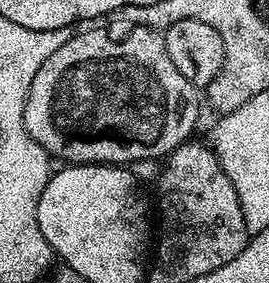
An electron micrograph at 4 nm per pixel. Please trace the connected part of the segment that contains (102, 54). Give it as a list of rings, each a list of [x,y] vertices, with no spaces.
[[[82,28],[77,32],[71,33],[68,44],[60,44],[60,48],[56,48],[56,52],[52,52],[52,56],[48,56],[48,60],[44,60],[44,64],[40,64],[40,72],[36,72],[36,76],[32,80],[32,88],[28,92],[28,100],[24,104],[24,124],[26,125],[26,131],[32,136],[32,140],[36,140],[36,144],[40,144],[44,147],[47,154],[53,156],[55,159],[63,158],[61,161],[66,164],[134,164],[130,162],[142,162],[145,158],[159,158],[159,160],[162,160],[169,156],[169,154],[171,154],[171,152],[173,152],[173,150],[180,144],[191,141],[193,134],[190,133],[193,132],[194,125],[198,122],[198,98],[200,102],[200,90],[199,87],[193,86],[188,80],[184,80],[184,76],[180,76],[180,71],[176,68],[176,64],[172,64],[172,60],[168,56],[168,48],[164,44],[162,34],[159,33],[159,31],[151,30],[149,28],[134,28],[129,31],[131,34],[128,35],[127,38],[122,38],[117,42],[116,39],[109,38],[109,36],[102,30],[86,29],[90,28]]]

